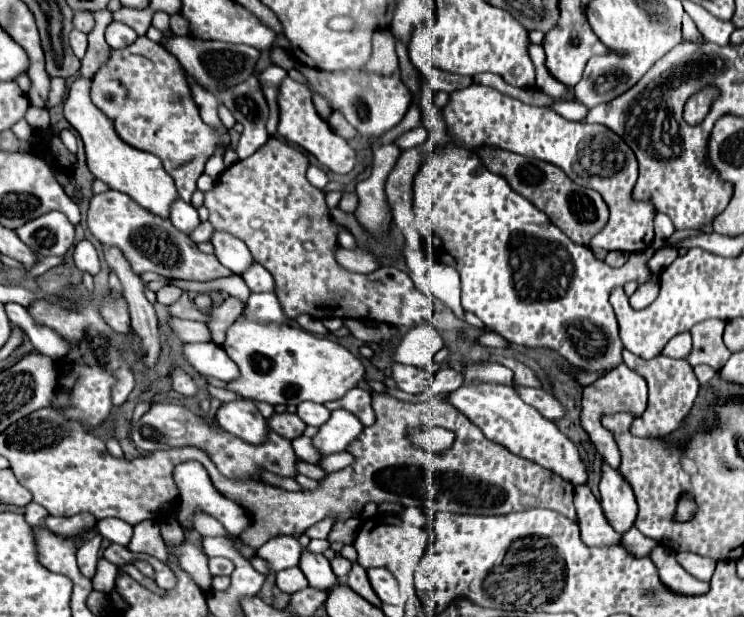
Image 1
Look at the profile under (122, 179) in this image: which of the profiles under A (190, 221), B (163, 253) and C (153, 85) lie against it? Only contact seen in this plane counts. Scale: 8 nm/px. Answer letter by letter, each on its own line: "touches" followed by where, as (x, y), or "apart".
A: touches (170, 206)
B: touches (138, 203)
C: touches (129, 143)

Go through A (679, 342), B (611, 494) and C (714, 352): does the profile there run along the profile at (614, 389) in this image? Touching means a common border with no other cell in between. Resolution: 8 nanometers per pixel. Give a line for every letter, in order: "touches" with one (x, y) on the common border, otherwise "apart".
A: apart
B: touches (610, 464)
C: apart

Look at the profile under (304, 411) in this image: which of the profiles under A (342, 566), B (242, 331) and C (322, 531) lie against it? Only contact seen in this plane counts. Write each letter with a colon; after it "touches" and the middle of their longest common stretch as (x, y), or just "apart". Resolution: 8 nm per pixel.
A: apart
B: touches (311, 401)
C: apart

